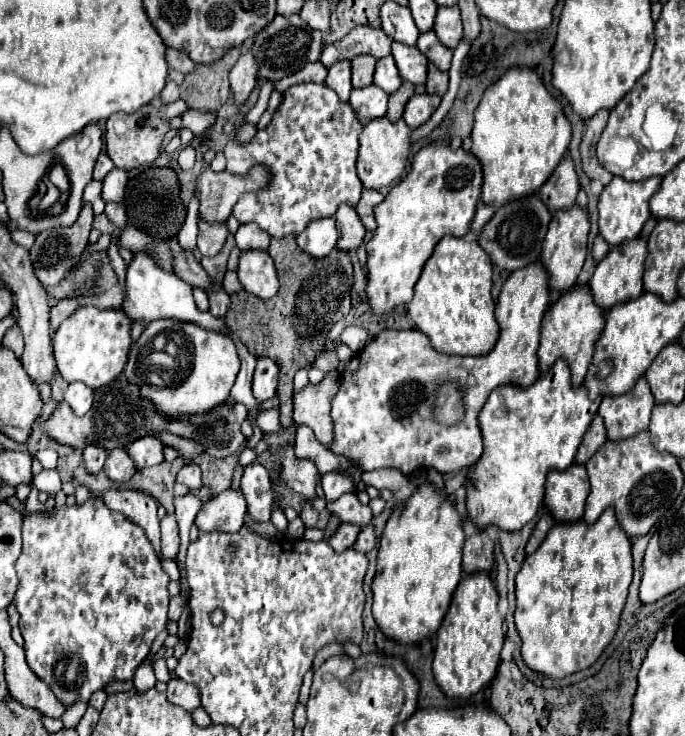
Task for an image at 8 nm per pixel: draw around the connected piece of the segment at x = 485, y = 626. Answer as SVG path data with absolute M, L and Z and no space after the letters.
M485 572L463 576L451 606L437 632L437 646L433 658L433 674L439 688L449 698L469 698L487 686L499 666L499 654L505 642L503 616L497 610L499 594L493 580Z

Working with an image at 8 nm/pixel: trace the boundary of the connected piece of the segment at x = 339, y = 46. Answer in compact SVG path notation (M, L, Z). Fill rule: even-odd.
M357 26L353 28L353 32L343 36L341 42L325 46L321 54L321 62L329 68L339 60L351 60L353 56L361 56L361 54L385 58L391 54L391 44L393 40L389 40L389 36L381 28Z

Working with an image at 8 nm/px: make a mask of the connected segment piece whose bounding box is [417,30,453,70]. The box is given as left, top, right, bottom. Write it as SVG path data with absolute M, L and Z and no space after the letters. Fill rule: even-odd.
M431 30L421 34L419 40L417 40L417 48L441 70L449 70L451 66L451 56L453 56L453 50L445 48L439 40L437 40L437 34L433 34Z

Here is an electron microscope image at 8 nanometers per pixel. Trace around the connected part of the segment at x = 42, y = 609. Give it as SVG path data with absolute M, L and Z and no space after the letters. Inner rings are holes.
M99 496L97 498L89 498L83 506L61 506L49 518L47 516L41 516L41 514L25 516L25 520L23 520L23 550L21 550L21 556L19 556L17 564L15 564L15 568L17 568L19 580L21 580L21 586L19 586L17 594L15 594L15 604L17 604L17 610L21 614L19 628L21 628L21 634L25 638L27 664L29 664L29 668L43 682L47 682L47 686L53 690L53 694L65 706L71 706L77 700L87 702L95 690L105 688L113 680L131 680L133 674L135 674L135 670L137 670L137 666L147 658L149 648L151 648L155 636L161 630L165 630L167 604L169 604L169 592L167 592L169 576L163 572L161 562L159 562L157 554L153 552L153 546L151 546L145 530L139 524L127 520L121 512L109 510L107 504L103 502L103 498L99 498Z

